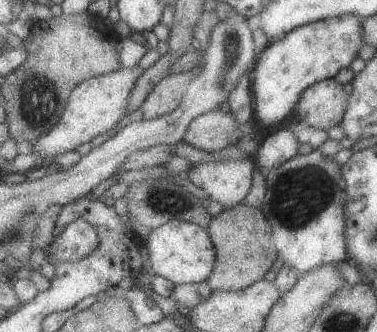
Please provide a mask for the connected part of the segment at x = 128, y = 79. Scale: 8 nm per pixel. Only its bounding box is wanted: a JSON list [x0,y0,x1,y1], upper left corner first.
[30,66,146,159]

